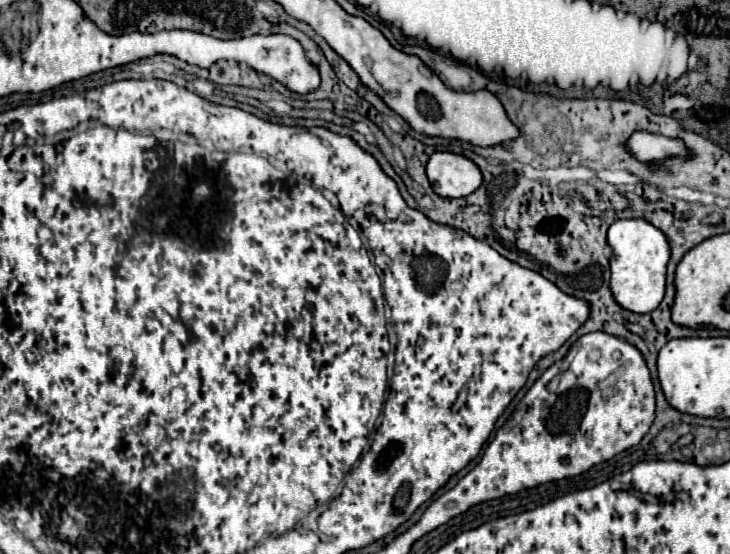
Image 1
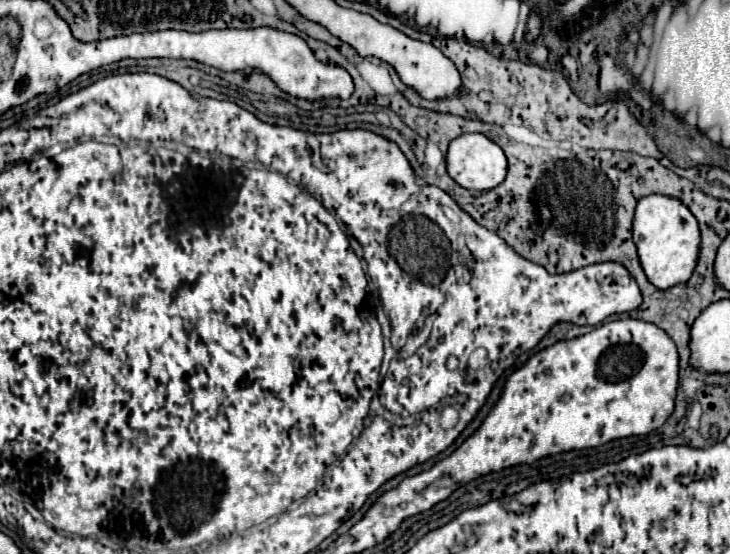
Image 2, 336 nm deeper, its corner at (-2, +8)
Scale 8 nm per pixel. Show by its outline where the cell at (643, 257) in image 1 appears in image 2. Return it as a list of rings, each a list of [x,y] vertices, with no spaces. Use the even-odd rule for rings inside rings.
[[[651,194],[637,202],[633,218],[633,242],[637,246],[641,268],[655,288],[667,290],[691,278],[693,266],[697,264],[699,240],[697,220],[689,212],[689,208],[675,198]]]

